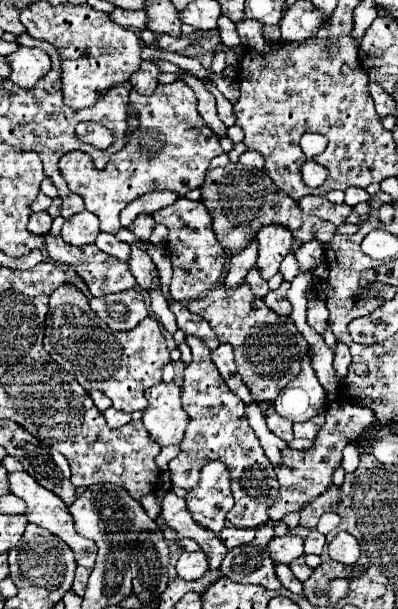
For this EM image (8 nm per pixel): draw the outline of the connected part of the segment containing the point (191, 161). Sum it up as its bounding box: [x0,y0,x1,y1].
[58,80,224,234]

